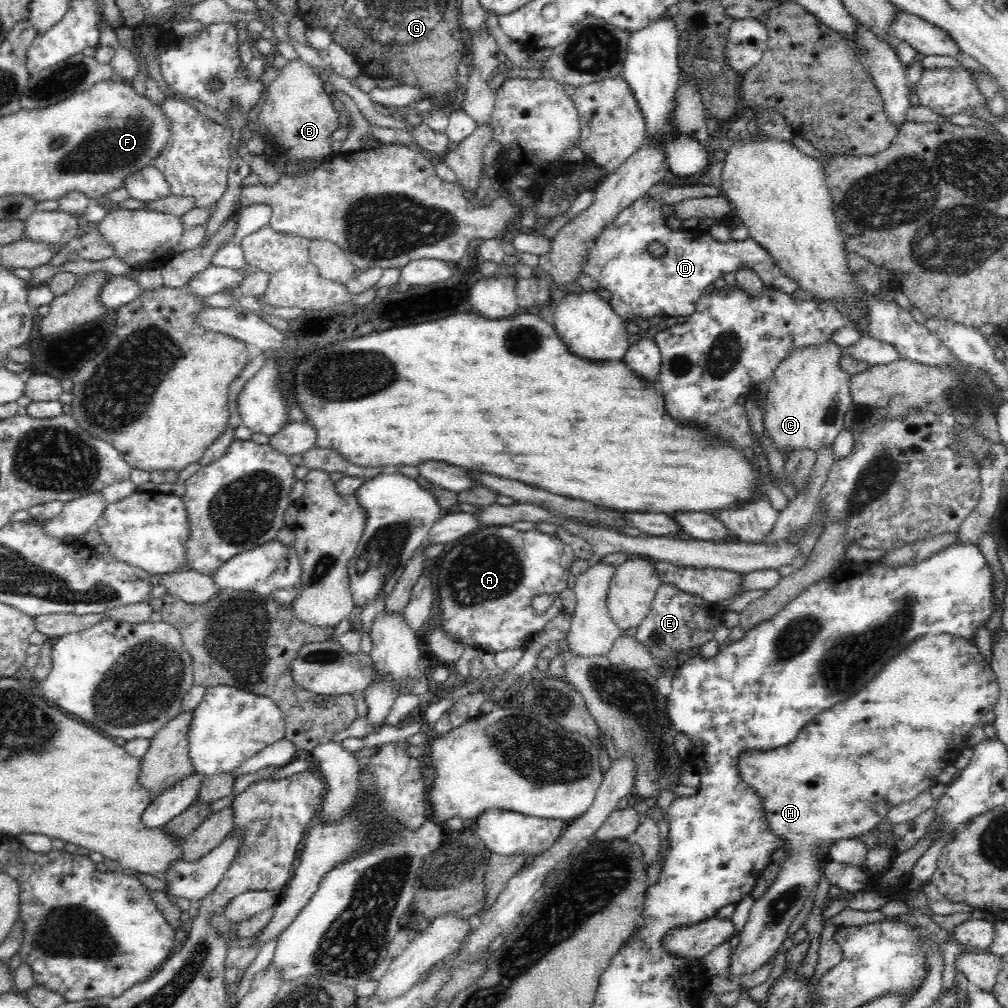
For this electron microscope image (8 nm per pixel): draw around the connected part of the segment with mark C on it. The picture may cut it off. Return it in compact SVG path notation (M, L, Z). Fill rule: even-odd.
M832 339L824 341L821 345L810 345L792 350L774 371L769 382L764 410L764 427L769 438L783 454L784 459L788 452L794 450L814 450L828 448L835 442L835 438L843 430L845 413L851 410L851 374L840 367L840 358L843 357L842 347Z

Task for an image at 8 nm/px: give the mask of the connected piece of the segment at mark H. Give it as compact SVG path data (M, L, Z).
M932 633L924 634L924 636L918 636L916 640L912 640L912 644L908 644L908 648L904 648L904 652L897 653L893 660L885 666L884 669L878 672L878 676L874 676L872 680L868 681L868 684L864 685L864 688L860 688L854 696L850 696L848 700L840 702L824 710L814 716L812 720L804 725L804 728L796 736L796 740L792 740L790 744L780 746L780 748L772 748L772 750L766 750L766 752L758 752L757 750L748 750L742 752L738 758L738 771L740 771L740 777L746 781L746 783L752 785L760 799L762 799L762 807L766 811L766 819L768 819L768 828L772 829L784 844L781 847L784 848L787 858L785 862L782 862L777 880L766 890L766 893L755 900L754 905L751 908L750 916L747 919L746 925L742 932L738 933L740 936L740 944L736 946L729 956L729 974L731 978L738 979L744 974L754 974L756 970L760 970L764 964L771 962L771 956L774 956L782 943L787 938L788 929L792 923L792 920L803 909L804 902L817 890L818 884L821 879L821 868L819 865L819 858L821 861L825 855L825 850L820 845L827 840L833 840L836 842L840 839L858 838L860 834L864 834L873 828L876 828L882 820L887 818L887 812L900 803L912 800L916 798L920 792L928 790L938 784L938 776L942 774L945 767L952 765L956 758L960 755L961 751L967 747L968 732L974 728L979 722L980 718L985 714L988 714L990 710L996 706L999 698L999 686L994 672L991 670L991 665L983 659L983 656L979 653L977 646L960 638L959 636L952 636L951 634L944 633Z

